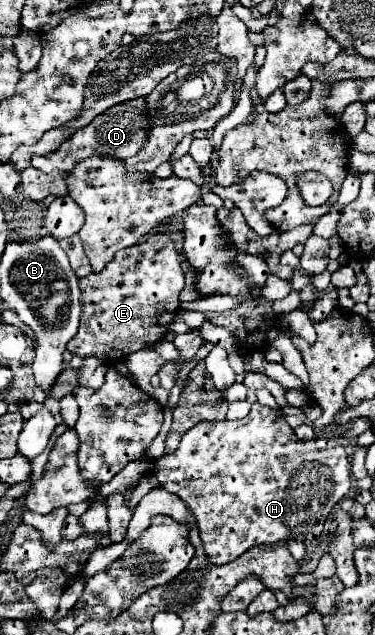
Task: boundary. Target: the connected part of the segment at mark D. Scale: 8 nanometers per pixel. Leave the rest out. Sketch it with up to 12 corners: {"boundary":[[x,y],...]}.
{"boundary":[[147,99],[113,105],[57,151],[33,155],[43,173],[87,157],[135,157],[151,129]]}

